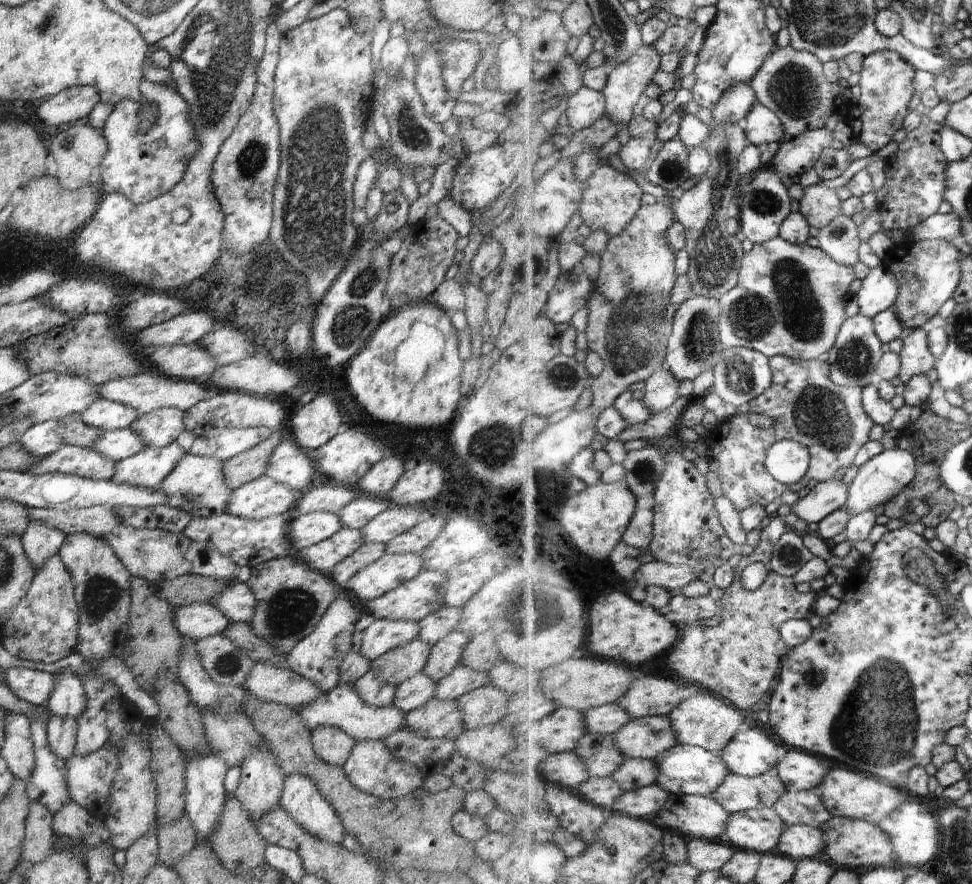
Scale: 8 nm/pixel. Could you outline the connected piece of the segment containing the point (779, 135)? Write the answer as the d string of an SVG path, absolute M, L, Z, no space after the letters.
M759 100L747 116L745 131L750 143L758 146L772 144L772 142L781 144L787 138L787 132L780 116Z

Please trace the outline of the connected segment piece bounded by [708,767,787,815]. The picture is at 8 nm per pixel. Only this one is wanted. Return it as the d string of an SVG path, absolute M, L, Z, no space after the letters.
M774 767L759 777L731 772L725 783L708 797L718 801L733 815L757 810L762 806L774 807L786 791L787 786L784 786L780 774Z

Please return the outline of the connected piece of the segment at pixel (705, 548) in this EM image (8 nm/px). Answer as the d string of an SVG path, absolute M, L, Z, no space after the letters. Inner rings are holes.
M672 451L665 453L665 470L661 480L657 484L654 494L656 504L655 511L655 539L651 544L651 554L658 561L666 561L673 565L684 565L694 572L695 578L711 582L721 566L733 558L739 552L729 532L724 528L721 521L721 512L717 509L717 498L712 495L708 488L708 478L696 469L694 463L689 461L683 453Z

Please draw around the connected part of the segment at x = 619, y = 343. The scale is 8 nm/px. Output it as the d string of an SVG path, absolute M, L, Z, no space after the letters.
M656 202L653 205L644 205L634 217L632 223L620 237L612 239L608 250L601 259L601 270L599 277L594 282L595 289L590 300L590 344L588 349L596 351L606 361L602 377L596 378L592 384L594 403L592 408L602 414L606 408L615 406L615 402L621 394L628 391L630 386L643 380L650 380L652 374L662 366L666 354L668 354L668 342L672 334L672 326L676 308L672 304L672 295L677 283L676 254L677 252L669 246L665 239L665 232L670 225L676 222L675 210L664 204Z

